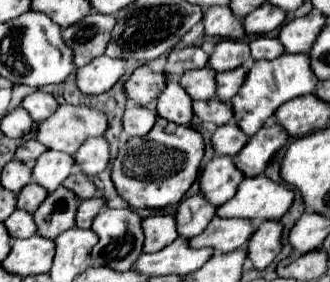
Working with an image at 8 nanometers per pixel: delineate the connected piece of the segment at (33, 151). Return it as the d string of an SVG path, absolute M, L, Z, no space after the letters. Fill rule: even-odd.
M32 138L32 140L26 140L24 144L20 144L20 148L16 150L16 160L24 162L28 168L32 168L34 162L38 160L38 156L40 156L42 152L46 152L46 148L42 148L42 146L40 146L38 142L34 142L34 138Z

